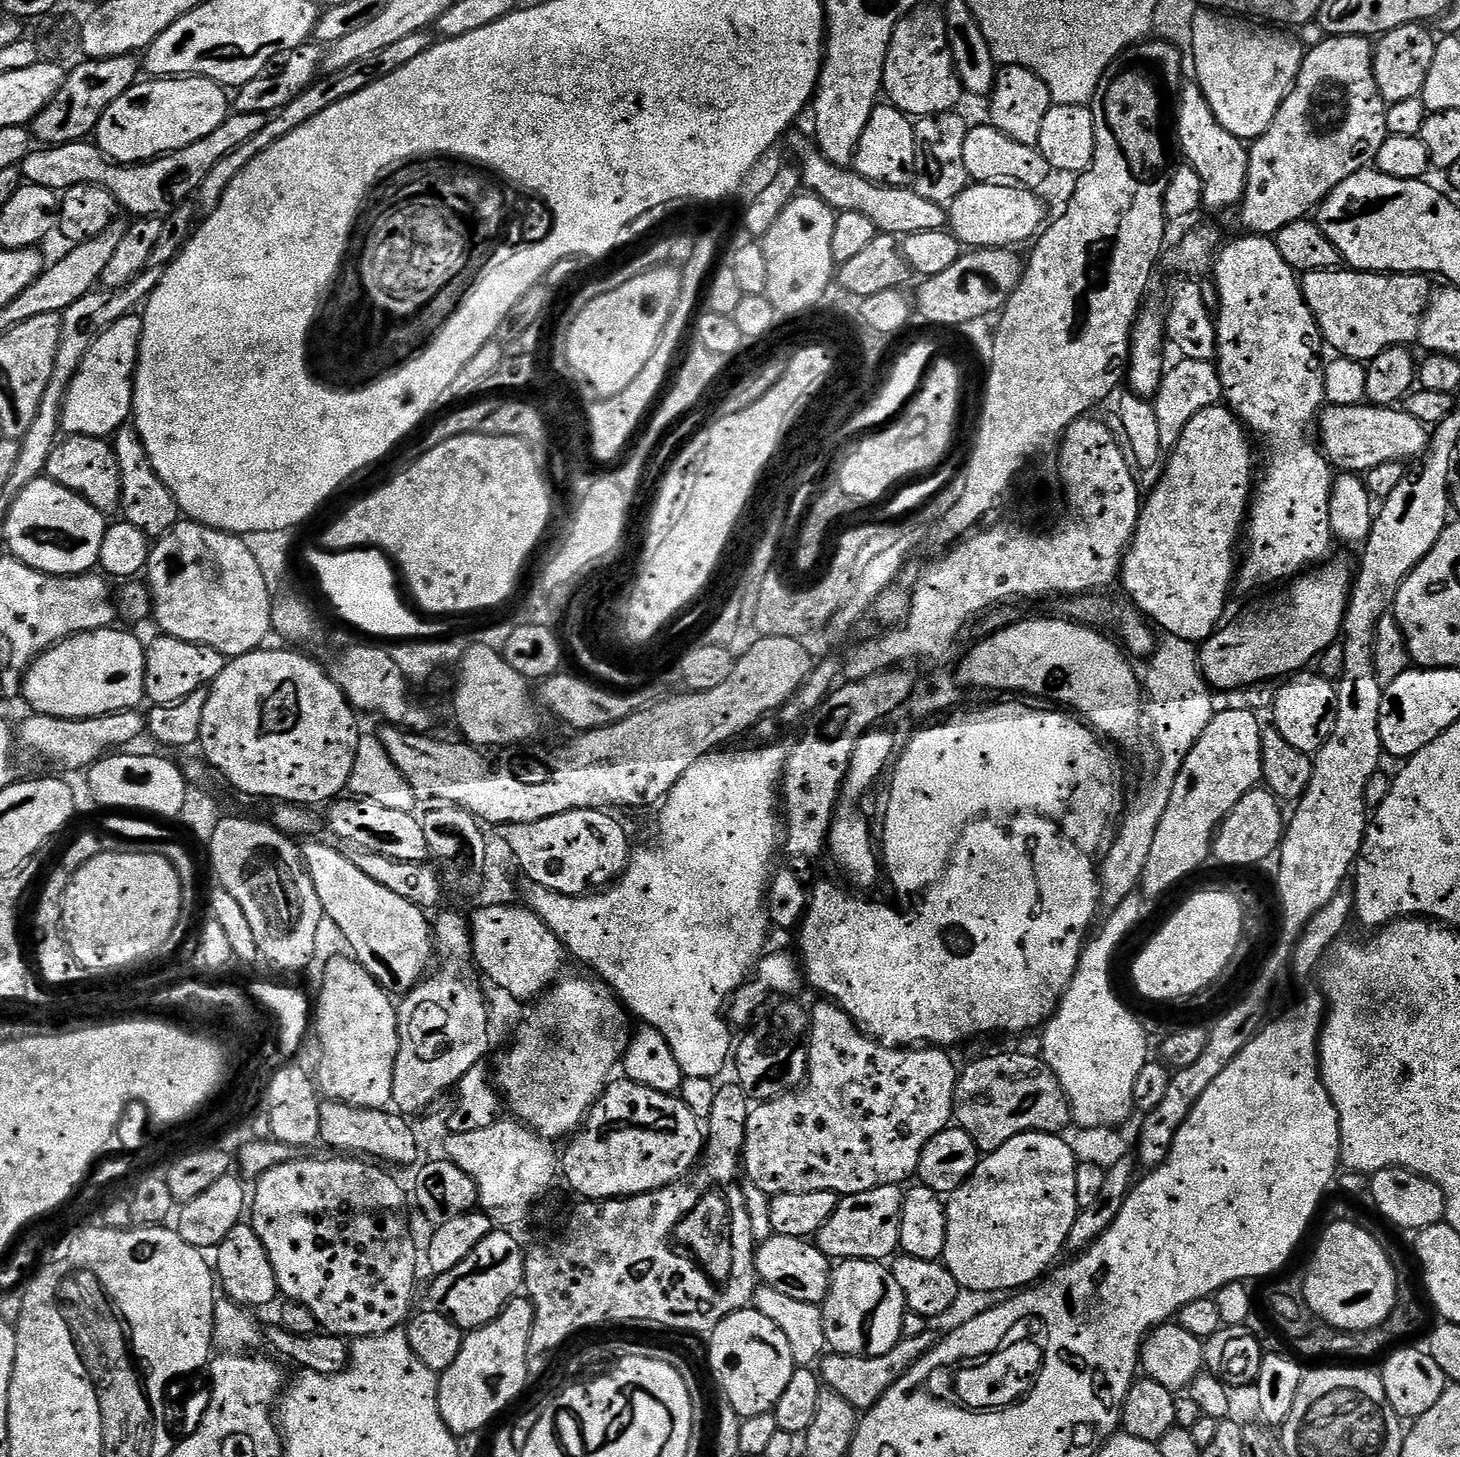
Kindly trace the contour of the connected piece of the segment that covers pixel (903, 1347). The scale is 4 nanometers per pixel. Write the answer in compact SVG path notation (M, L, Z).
M935 1331L920 1336L904 1336L893 1348L881 1356L843 1356L837 1352L825 1355L818 1364L818 1375L823 1387L834 1394L842 1394L857 1410L874 1407L907 1372L938 1343Z

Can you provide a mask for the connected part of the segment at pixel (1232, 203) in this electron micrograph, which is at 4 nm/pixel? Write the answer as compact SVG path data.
M1181 87L1178 107L1174 112L1179 155L1191 168L1198 170L1198 178L1202 178L1205 209L1213 208L1216 212L1222 211L1223 208L1235 209L1244 196L1248 173L1248 148L1245 141L1239 140L1234 134L1230 134L1230 130L1220 125L1201 88L1191 87Z

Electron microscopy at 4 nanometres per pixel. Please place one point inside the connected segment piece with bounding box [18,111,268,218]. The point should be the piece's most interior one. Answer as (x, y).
(156, 187)

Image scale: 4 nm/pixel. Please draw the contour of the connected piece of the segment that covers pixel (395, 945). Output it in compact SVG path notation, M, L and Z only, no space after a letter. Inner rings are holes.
M303 837L298 847L304 856L305 864L308 865L308 872L318 892L319 901L322 902L324 915L328 922L331 921L340 930L353 957L383 985L386 992L394 996L407 995L429 971L428 966L431 960L433 963L436 954L434 930L431 921L426 918L427 913L406 898L399 897L394 890L389 890L367 877L338 848L318 842L313 837Z

